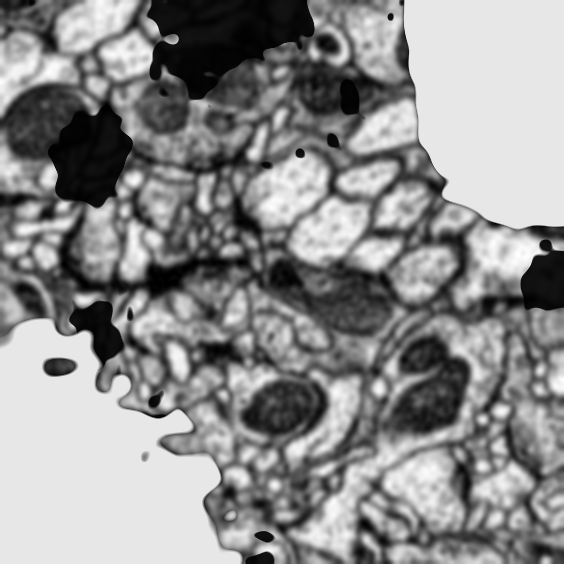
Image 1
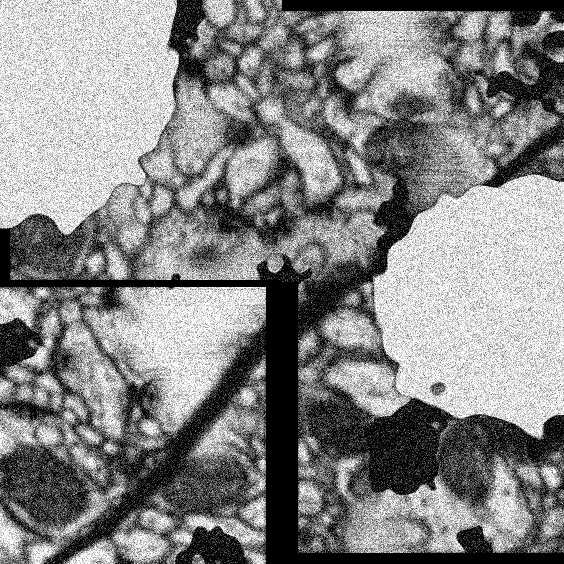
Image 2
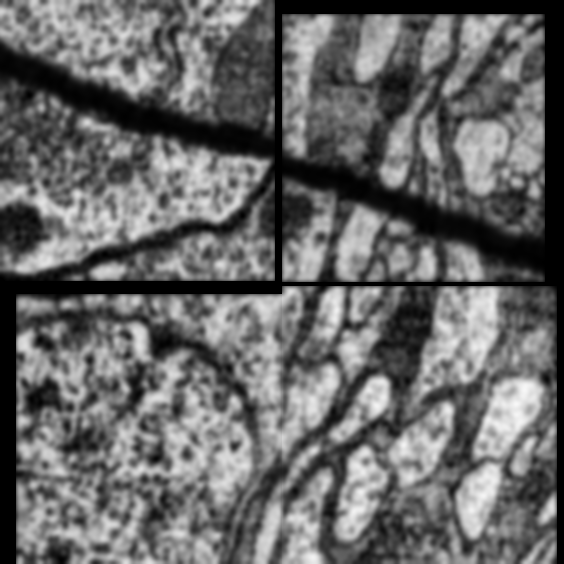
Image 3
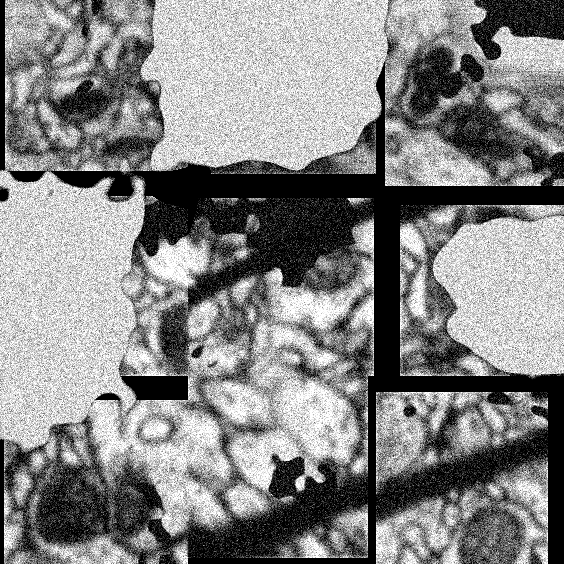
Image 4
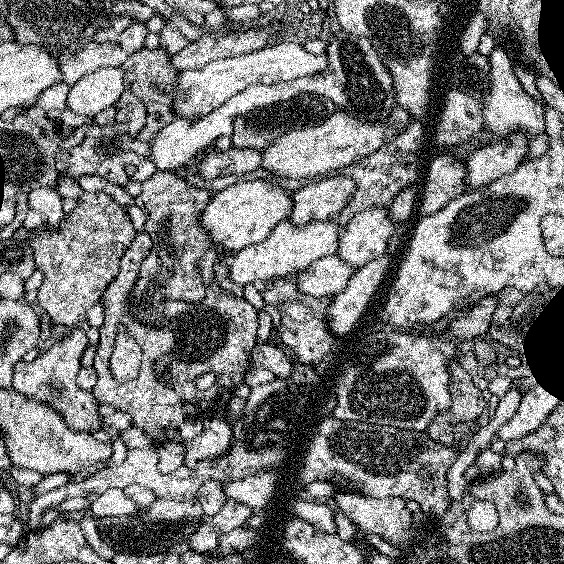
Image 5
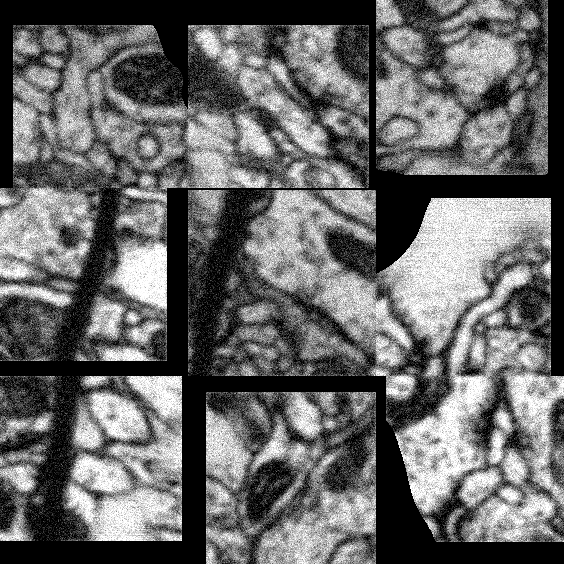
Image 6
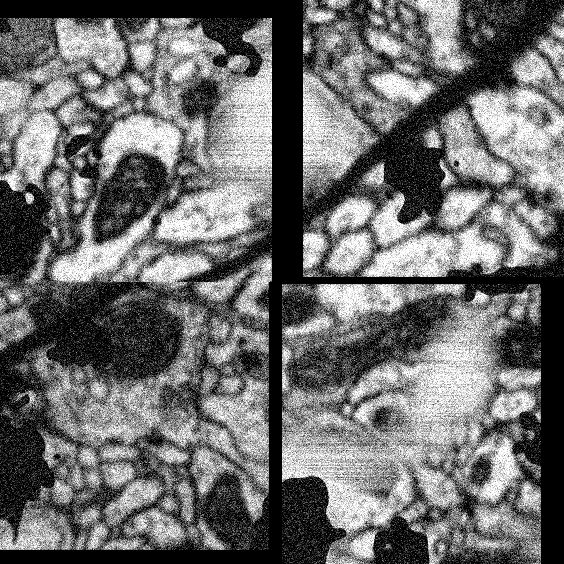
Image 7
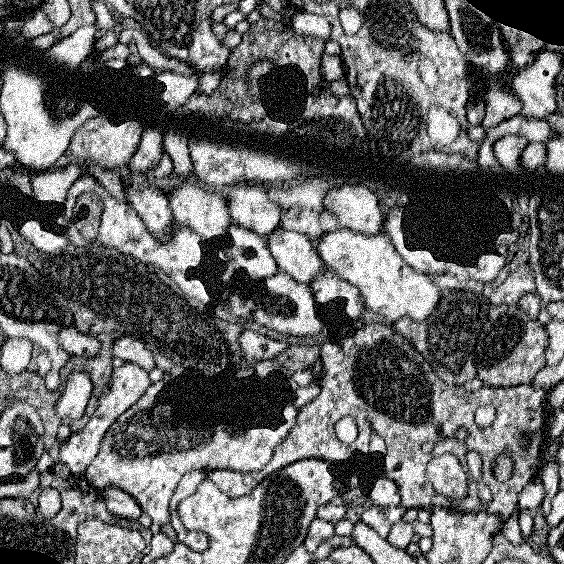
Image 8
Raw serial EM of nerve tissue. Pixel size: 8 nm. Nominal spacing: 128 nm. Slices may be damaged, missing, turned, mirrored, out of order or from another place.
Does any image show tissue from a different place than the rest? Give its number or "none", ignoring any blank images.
3

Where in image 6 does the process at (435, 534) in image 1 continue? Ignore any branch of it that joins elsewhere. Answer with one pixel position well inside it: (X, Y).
(556, 413)

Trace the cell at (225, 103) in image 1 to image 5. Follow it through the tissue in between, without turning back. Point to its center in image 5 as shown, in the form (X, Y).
(148, 74)

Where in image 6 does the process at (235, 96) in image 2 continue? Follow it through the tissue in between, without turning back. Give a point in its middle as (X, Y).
(189, 133)

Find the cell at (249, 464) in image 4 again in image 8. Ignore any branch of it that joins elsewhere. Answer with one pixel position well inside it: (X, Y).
(388, 287)

